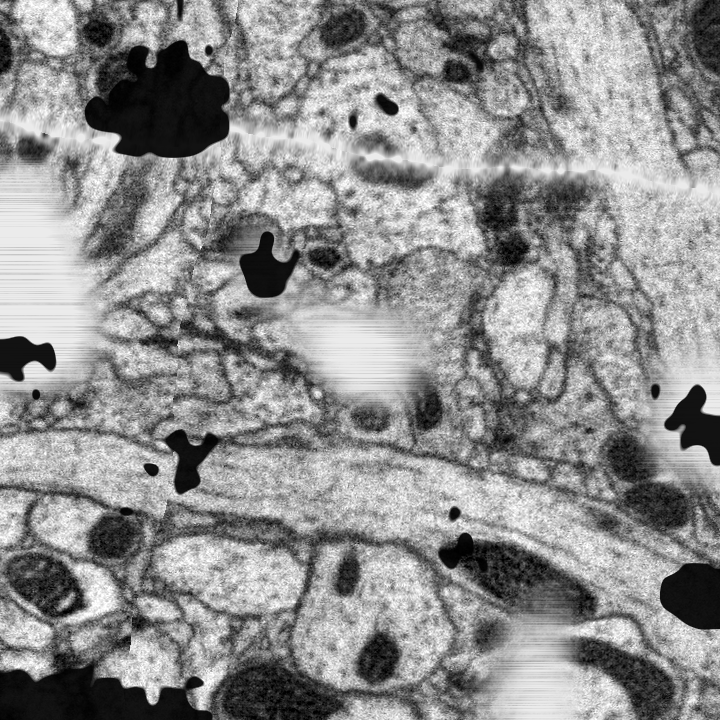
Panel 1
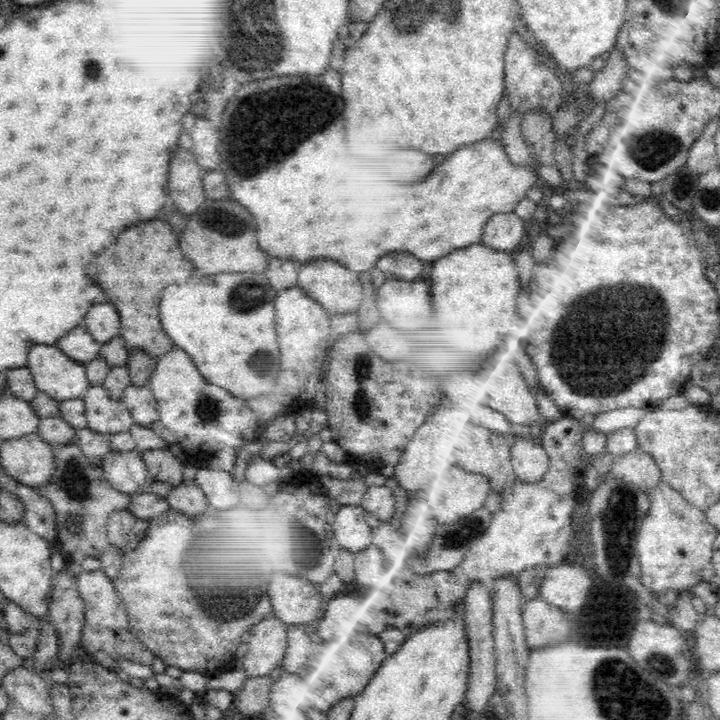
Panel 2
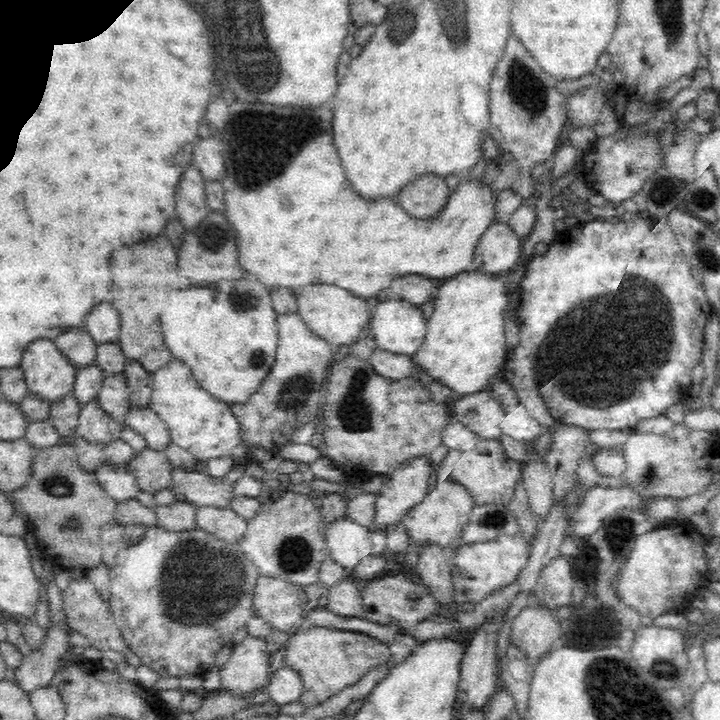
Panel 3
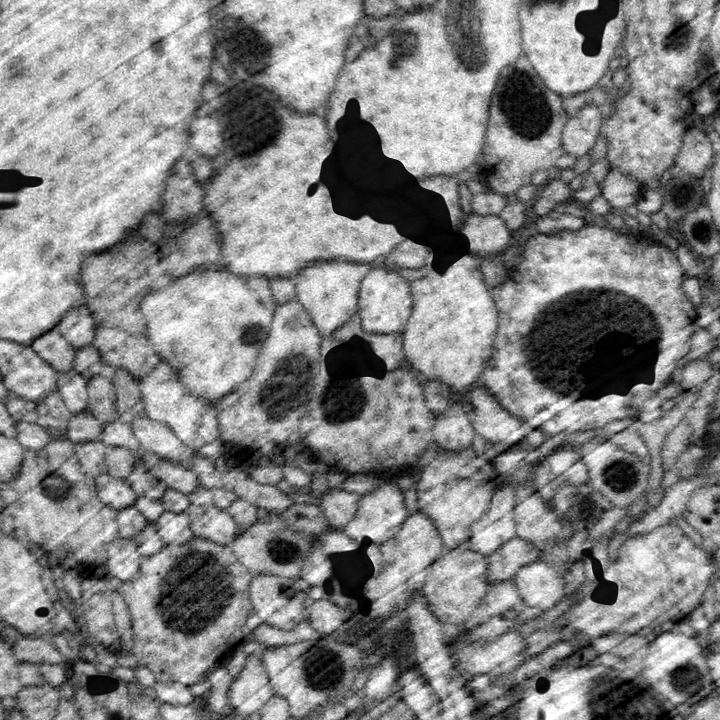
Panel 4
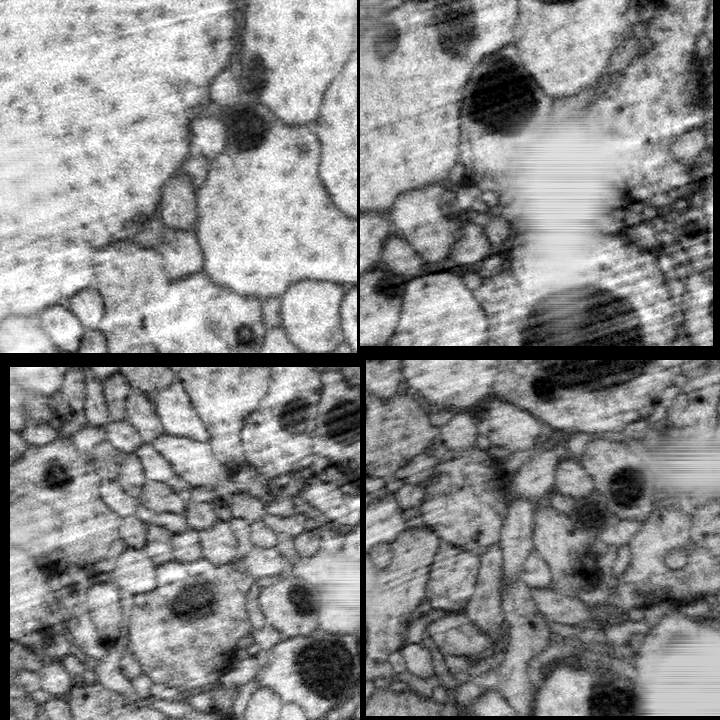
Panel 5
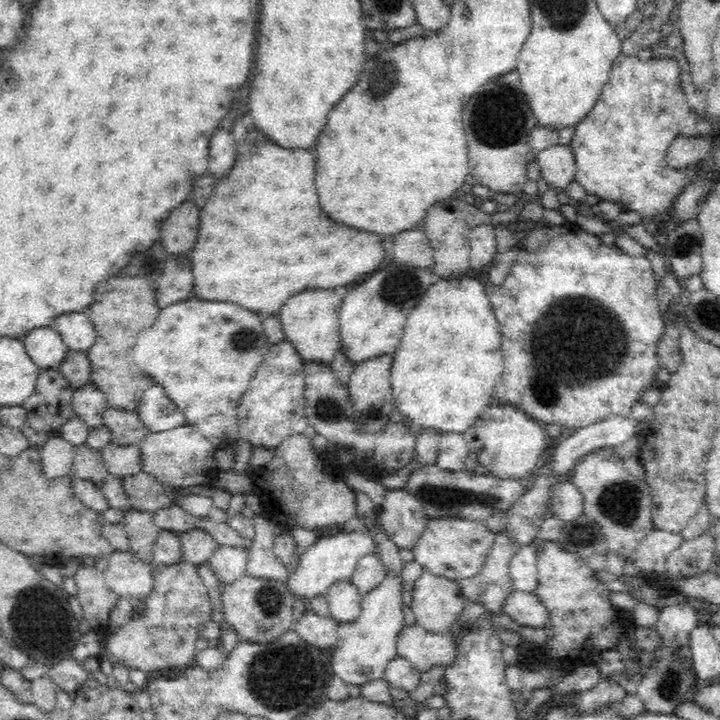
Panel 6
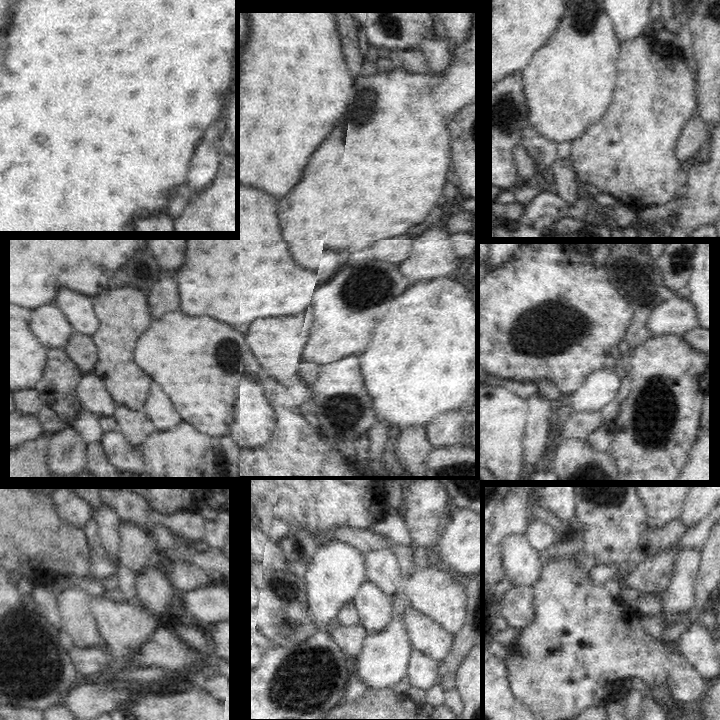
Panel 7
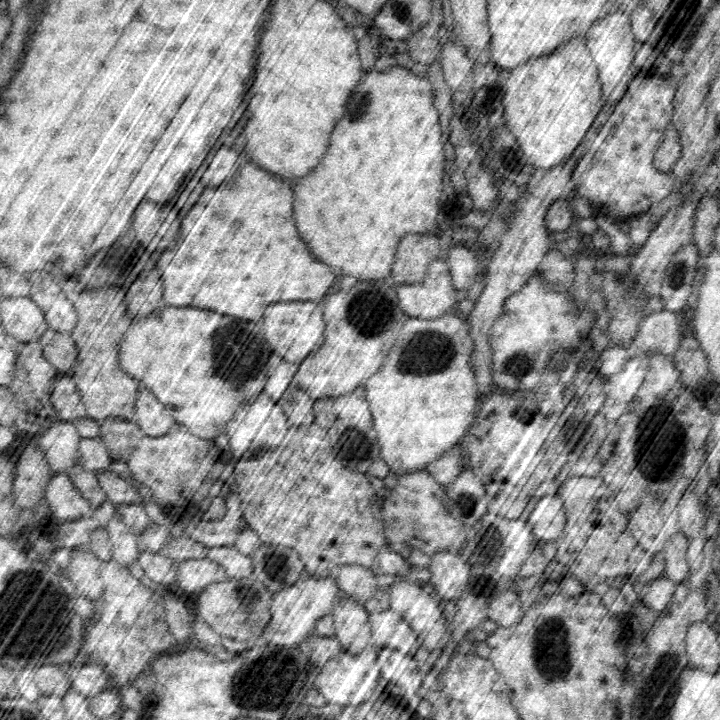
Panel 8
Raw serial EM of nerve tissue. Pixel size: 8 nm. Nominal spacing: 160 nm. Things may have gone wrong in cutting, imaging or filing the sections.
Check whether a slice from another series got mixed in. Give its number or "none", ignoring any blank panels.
1

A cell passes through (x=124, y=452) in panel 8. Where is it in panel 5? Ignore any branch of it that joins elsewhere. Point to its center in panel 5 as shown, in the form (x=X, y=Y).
(x=140, y=410)

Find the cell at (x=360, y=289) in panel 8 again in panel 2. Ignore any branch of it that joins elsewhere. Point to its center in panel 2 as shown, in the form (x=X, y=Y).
(x=403, y=305)

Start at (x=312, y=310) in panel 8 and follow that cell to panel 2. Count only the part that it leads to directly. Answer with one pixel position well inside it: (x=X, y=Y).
(x=338, y=291)

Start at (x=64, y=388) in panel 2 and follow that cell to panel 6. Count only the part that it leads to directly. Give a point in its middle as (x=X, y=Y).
(x=1, y=371)

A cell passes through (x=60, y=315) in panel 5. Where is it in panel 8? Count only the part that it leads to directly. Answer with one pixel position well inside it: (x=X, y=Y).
(x=21, y=319)

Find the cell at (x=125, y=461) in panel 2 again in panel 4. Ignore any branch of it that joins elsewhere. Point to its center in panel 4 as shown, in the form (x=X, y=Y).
(x=117, y=495)

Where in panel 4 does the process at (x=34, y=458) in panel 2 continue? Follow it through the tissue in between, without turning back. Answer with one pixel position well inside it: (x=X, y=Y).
(x=0, y=457)

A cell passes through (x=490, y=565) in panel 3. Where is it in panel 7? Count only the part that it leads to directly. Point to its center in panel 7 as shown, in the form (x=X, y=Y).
(x=437, y=594)

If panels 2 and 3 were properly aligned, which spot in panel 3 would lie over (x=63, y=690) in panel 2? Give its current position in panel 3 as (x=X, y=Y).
(x=54, y=690)

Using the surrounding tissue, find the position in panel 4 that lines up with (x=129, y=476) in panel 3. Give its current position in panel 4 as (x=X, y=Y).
(x=132, y=475)

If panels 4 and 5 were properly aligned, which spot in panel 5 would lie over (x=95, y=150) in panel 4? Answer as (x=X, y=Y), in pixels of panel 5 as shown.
(x=91, y=144)

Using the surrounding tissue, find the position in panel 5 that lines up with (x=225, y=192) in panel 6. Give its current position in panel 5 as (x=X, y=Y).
(x=217, y=179)

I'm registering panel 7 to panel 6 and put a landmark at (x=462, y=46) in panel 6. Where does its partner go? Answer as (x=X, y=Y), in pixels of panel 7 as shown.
(x=456, y=62)

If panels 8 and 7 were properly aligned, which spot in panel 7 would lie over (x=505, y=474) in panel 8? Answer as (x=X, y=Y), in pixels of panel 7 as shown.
(x=496, y=461)

